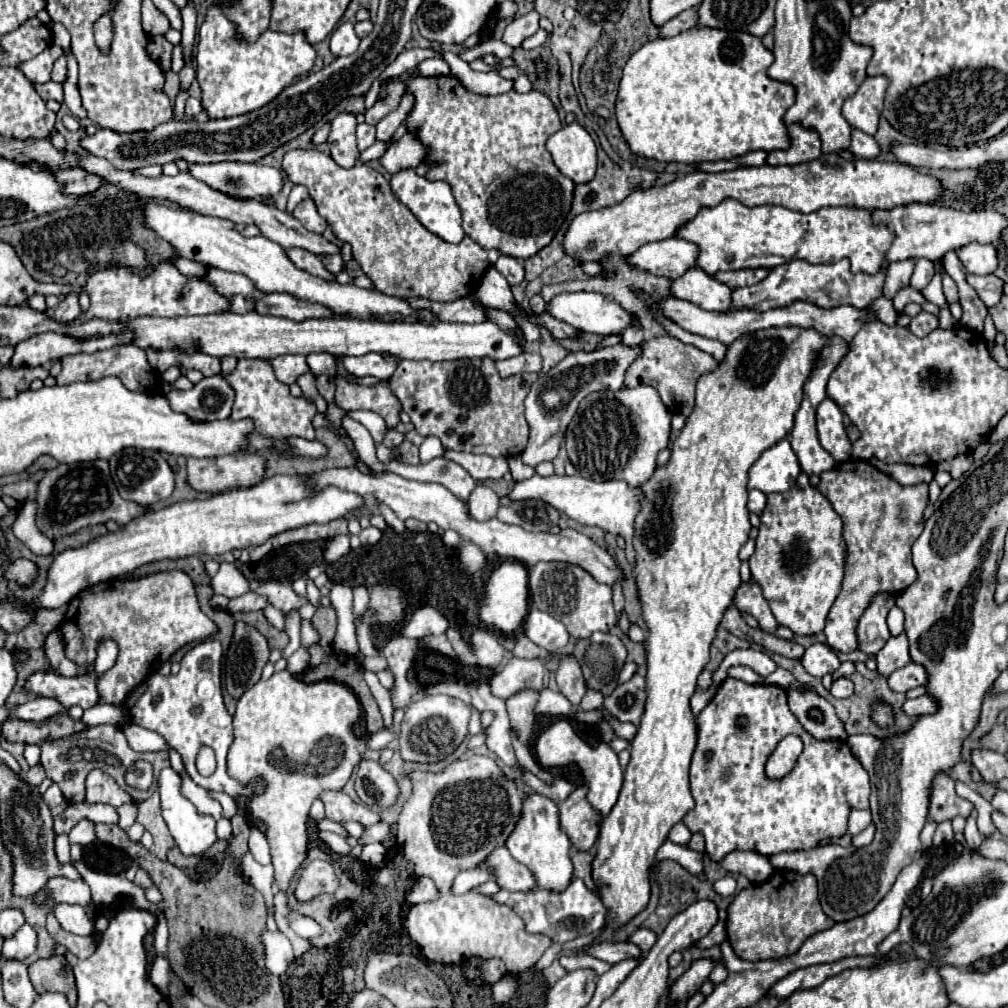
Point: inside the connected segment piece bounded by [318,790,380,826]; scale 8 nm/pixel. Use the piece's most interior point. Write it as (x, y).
(339, 806)

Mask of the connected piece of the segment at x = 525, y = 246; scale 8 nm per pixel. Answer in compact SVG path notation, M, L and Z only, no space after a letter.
M404 72L400 78L408 80L408 90L414 92L414 96L416 96L416 104L414 104L410 116L408 116L408 130L418 130L420 140L424 142L424 146L428 146L428 160L440 162L440 166L438 166L438 168L432 168L426 176L428 176L430 180L446 180L446 182L452 186L454 198L456 198L456 202L458 202L458 206L460 206L460 210L462 210L464 232L466 232L472 240L476 240L482 248L488 248L488 250L490 250L490 248L496 248L496 250L500 250L502 254L508 254L508 256L514 256L514 258L530 258L530 256L534 256L540 248L544 248L544 246L554 238L554 234L556 234L558 228L562 226L562 222L564 222L564 218L566 218L566 214L568 214L568 210L570 210L572 192L574 192L574 182L572 182L568 176L564 176L564 174L556 168L556 164L554 164L550 152L546 150L546 140L548 140L548 136L562 128L562 122L560 122L558 112L556 112L554 104L550 102L550 98L544 96L542 92L536 92L536 90L532 90L532 92L528 92L528 94L518 94L518 92L510 90L510 92L500 94L500 96L478 96L478 94L466 90L454 76L412 78L412 72Z

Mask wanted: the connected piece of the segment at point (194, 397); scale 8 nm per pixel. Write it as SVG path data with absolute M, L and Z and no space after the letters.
M218 374L202 378L198 384L194 384L192 390L170 392L166 398L176 412L184 412L194 420L216 420L230 416L234 388L230 388L228 380Z

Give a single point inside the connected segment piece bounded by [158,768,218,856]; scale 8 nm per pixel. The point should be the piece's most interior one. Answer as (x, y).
(194, 833)

